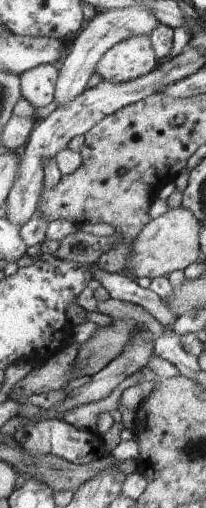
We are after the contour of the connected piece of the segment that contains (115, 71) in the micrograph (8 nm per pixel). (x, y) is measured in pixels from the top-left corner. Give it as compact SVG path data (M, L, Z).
M137 35L109 49L101 59L96 73L100 79L125 83L151 73L160 64L152 37Z

